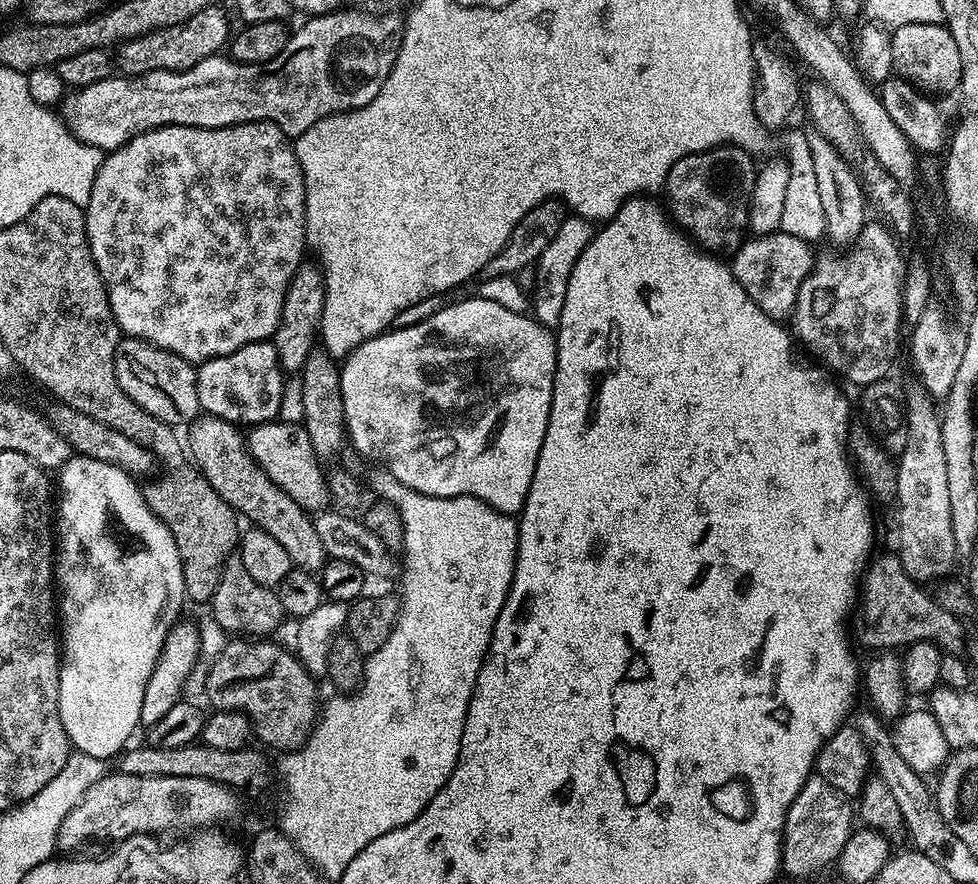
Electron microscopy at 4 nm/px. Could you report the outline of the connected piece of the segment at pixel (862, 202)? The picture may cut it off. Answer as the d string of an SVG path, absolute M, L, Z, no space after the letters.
M812 130L807 133L806 139L810 146L810 158L814 162L814 178L818 182L818 198L822 202L822 214L824 215L824 230L827 239L832 239L836 244L851 246L858 238L858 234L864 228L869 201L859 176L838 154L833 146L821 132Z

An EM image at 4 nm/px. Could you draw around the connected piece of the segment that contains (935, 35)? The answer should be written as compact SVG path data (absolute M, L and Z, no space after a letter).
M912 23L916 24L904 24L897 32L891 33L895 75L936 98L940 98L943 92L955 93L962 78L962 54L958 54L958 42L954 42L954 34L950 34L944 24Z

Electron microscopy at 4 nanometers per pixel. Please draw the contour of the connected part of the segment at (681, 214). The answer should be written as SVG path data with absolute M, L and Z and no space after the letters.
M722 144L719 148L711 148L698 154L690 154L678 162L668 172L668 180L664 183L663 191L668 192L666 211L677 228L685 233L704 232L703 247L709 253L719 253L719 248L727 254L734 254L744 243L748 232L748 207L754 190L757 161L752 161L751 151L737 148L731 144Z

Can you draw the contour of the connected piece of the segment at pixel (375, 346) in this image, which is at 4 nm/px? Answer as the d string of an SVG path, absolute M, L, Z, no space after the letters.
M480 295L473 300L460 300L457 304L448 302L444 308L431 314L430 318L417 325L392 328L379 336L362 342L343 357L340 364L340 394L344 407L344 431L347 443L360 456L377 460L389 475L410 490L423 496L473 496L489 504L494 510L515 517L524 508L530 482L534 482L534 466L538 466L538 454L542 450L542 438L546 438L546 426L550 418L550 402L554 394L554 374L556 373L556 337L545 325L536 323L531 315L514 313L487 301Z

